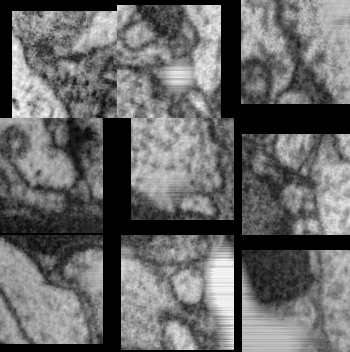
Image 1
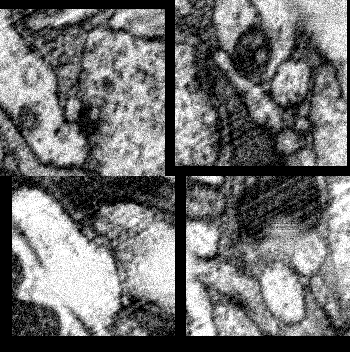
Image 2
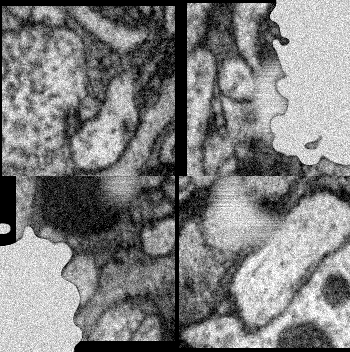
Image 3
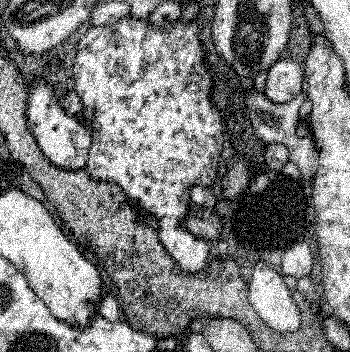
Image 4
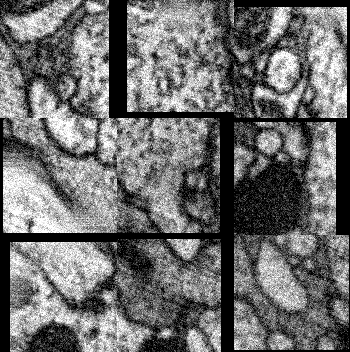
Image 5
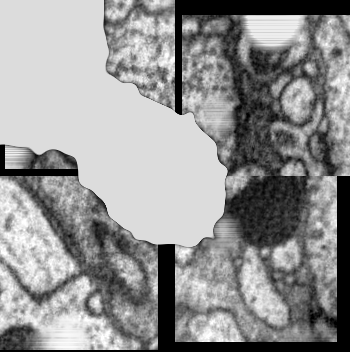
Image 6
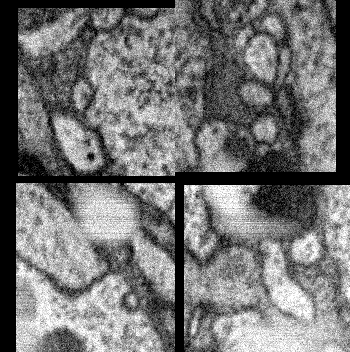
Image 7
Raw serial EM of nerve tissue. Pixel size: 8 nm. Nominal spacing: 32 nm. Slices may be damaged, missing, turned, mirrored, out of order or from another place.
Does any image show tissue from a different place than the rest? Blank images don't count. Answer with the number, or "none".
none

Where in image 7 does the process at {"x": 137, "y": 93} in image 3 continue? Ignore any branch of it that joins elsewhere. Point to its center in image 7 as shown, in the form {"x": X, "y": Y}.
{"x": 79, "y": 147}

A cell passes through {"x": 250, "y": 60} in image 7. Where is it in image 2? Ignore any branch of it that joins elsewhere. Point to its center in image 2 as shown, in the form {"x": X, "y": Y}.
{"x": 289, "y": 87}

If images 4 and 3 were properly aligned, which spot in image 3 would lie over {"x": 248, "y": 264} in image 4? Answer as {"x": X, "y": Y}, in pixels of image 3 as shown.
{"x": 100, "y": 248}

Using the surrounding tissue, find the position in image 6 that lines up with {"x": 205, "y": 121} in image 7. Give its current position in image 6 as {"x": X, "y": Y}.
{"x": 236, "y": 160}

